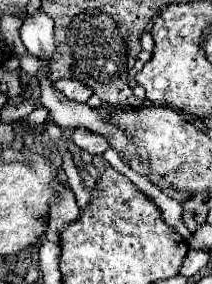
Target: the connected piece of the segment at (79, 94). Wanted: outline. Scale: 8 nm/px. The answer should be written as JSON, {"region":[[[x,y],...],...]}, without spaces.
{"region":[[[58,80],[54,82],[54,88],[62,92],[68,100],[74,100],[74,102],[86,102],[92,96],[92,90],[88,90],[88,86],[76,80]]]}

